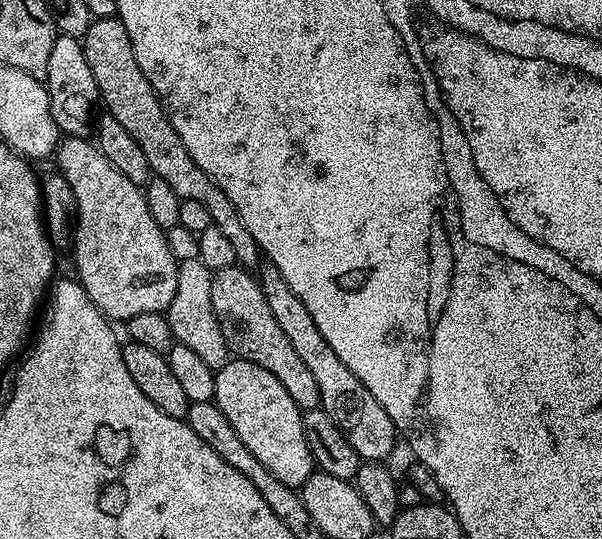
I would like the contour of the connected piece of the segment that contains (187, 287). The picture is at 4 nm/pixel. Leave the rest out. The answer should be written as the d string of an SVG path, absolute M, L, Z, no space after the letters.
M200 259L181 260L178 264L178 286L174 290L174 298L166 309L170 322L170 330L177 344L190 346L206 366L214 370L226 366L230 353L226 346L226 338L222 338L222 330L218 326L218 318L214 314L214 302L210 302L210 286L212 285L211 268L207 268Z

